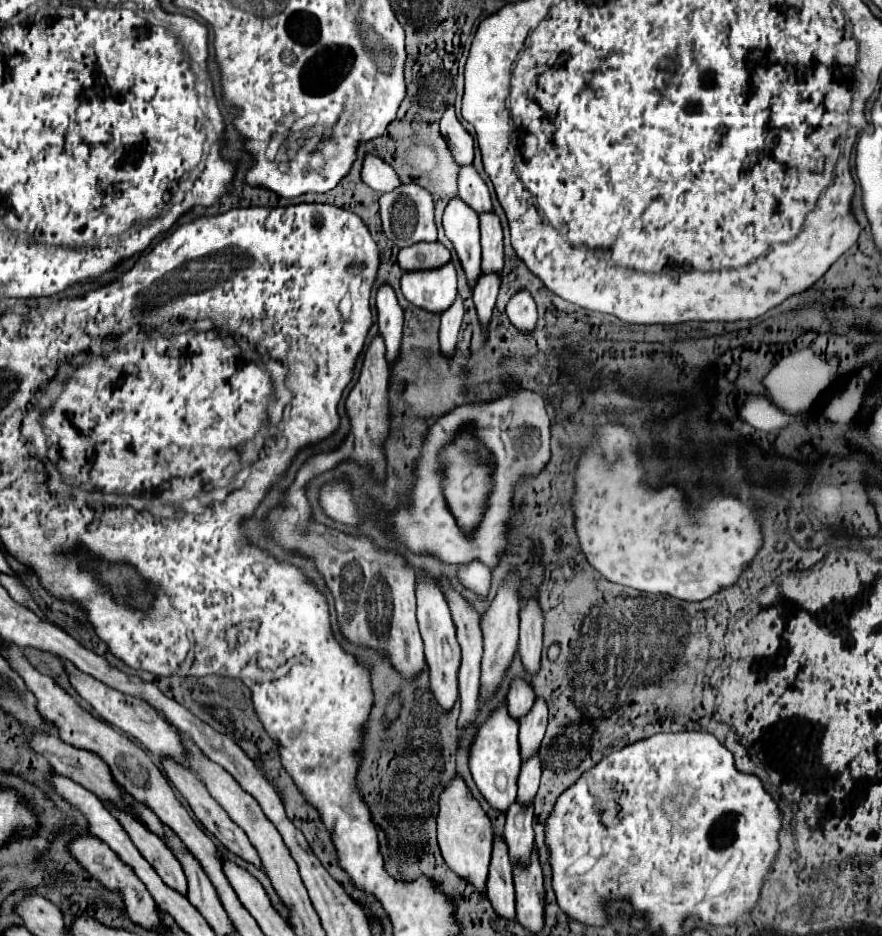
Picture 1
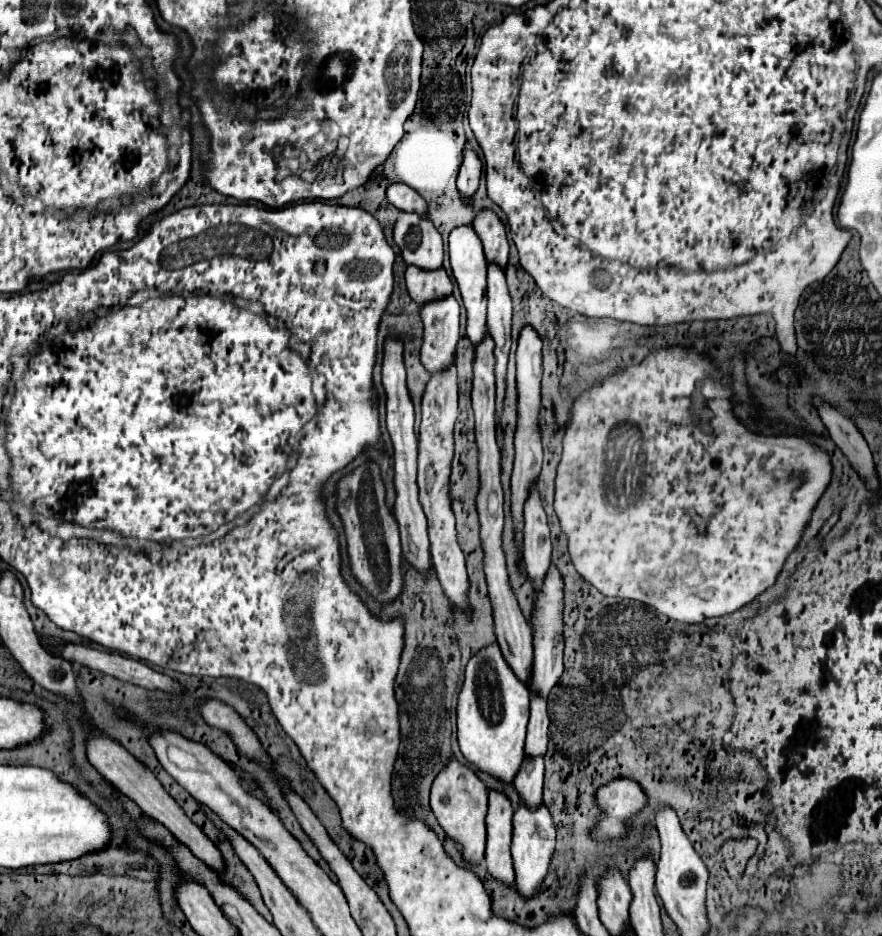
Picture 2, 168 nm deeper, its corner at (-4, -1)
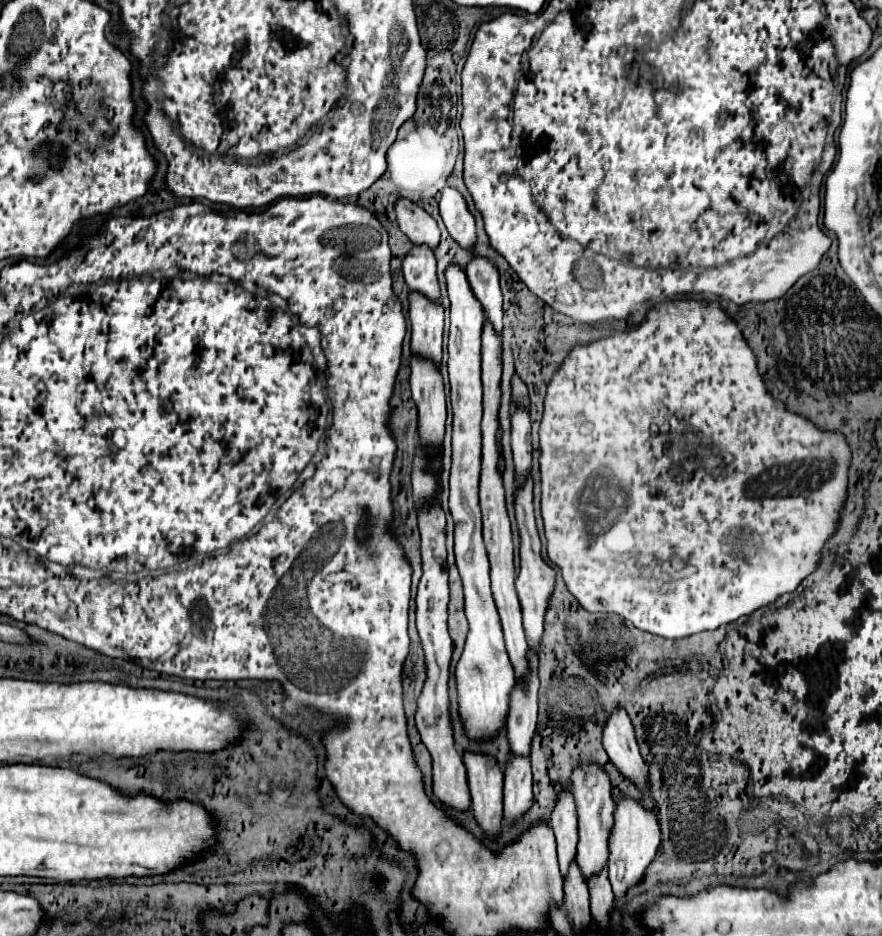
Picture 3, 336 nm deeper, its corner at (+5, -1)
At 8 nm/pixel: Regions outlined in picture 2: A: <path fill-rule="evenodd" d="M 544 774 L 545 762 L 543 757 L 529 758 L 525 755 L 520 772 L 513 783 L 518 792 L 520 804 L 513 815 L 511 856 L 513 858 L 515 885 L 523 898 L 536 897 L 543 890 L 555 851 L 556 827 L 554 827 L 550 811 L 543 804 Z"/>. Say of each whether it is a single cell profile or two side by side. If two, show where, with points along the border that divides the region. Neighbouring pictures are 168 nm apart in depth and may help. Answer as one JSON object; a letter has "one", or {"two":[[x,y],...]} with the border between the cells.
{"A":{"two":[[520,803],[522,802],[531,810],[536,809],[542,804]]}}

